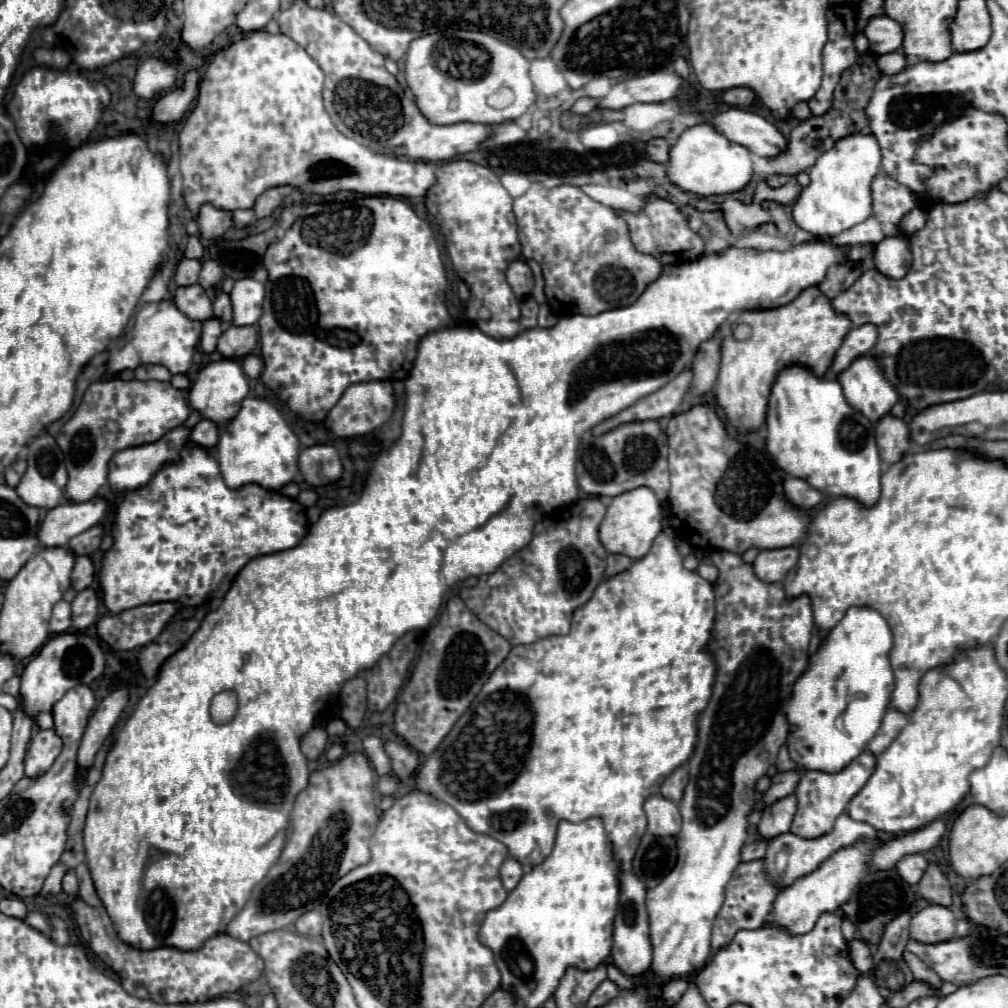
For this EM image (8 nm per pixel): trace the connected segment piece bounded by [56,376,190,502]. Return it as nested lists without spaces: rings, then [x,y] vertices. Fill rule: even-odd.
[[[118,376],[92,382],[78,410],[62,426],[56,440],[64,452],[64,464],[68,470],[66,498],[74,502],[94,498],[98,488],[108,482],[108,462],[116,452],[130,446],[156,442],[168,430],[184,424],[188,416],[188,402],[170,382],[122,380]]]

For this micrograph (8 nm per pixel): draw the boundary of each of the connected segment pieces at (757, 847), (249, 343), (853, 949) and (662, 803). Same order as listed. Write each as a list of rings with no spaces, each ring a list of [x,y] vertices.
[[[756,840],[756,842],[750,842],[750,844],[746,844],[746,846],[742,848],[742,862],[764,858],[764,854],[766,854],[766,848],[768,848],[768,840]]]
[[[230,326],[218,340],[218,352],[224,358],[244,358],[254,350],[256,342],[258,342],[256,326]]]
[[[852,940],[850,942],[850,956],[852,956],[852,962],[854,966],[860,970],[860,972],[868,972],[872,968],[872,952],[868,948],[868,944],[864,944],[864,940]]]
[[[650,796],[644,802],[644,812],[648,818],[648,832],[654,836],[676,836],[680,832],[680,812],[672,800],[662,796]]]

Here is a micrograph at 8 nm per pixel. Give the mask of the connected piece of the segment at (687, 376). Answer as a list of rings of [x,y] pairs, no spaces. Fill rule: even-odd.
[[[692,370],[680,372],[674,380],[670,380],[666,386],[656,390],[654,394],[648,394],[640,398],[636,404],[628,406],[624,412],[618,412],[616,416],[596,424],[592,428],[594,436],[602,436],[604,432],[624,424],[624,422],[634,422],[634,420],[660,420],[664,416],[672,416],[676,408],[680,406],[684,394],[688,392],[692,384]]]

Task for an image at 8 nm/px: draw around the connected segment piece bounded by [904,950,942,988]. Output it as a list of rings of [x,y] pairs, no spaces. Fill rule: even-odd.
[[[904,950],[904,962],[908,964],[908,968],[912,970],[912,974],[914,974],[914,978],[916,978],[916,980],[924,980],[924,982],[928,982],[928,984],[932,984],[932,986],[940,988],[942,980],[938,978],[938,974],[936,974],[936,972],[932,972],[932,968],[928,968],[928,966],[918,958],[918,956],[914,956],[912,952]]]

